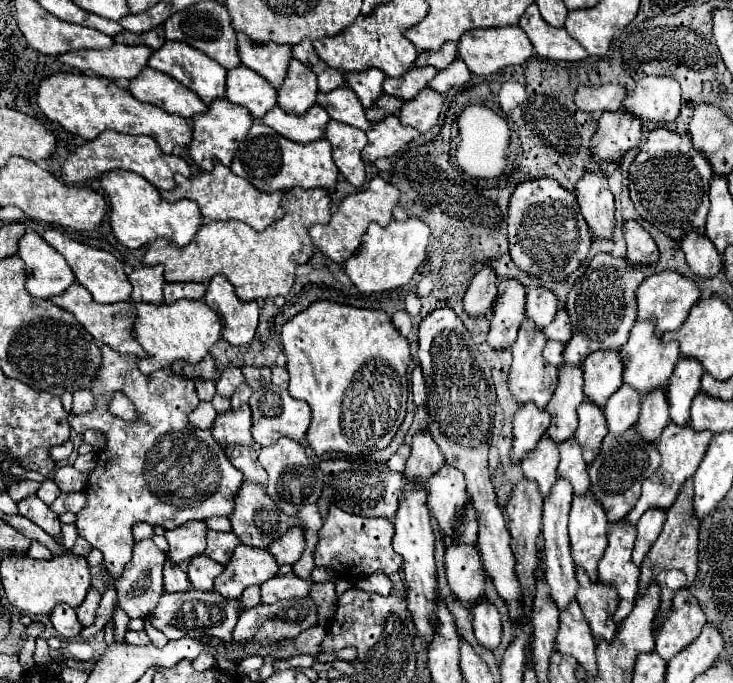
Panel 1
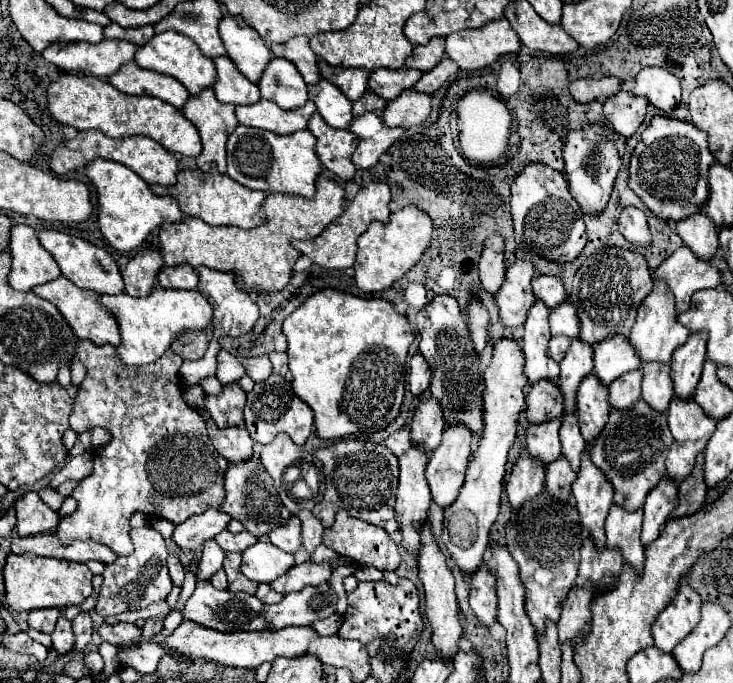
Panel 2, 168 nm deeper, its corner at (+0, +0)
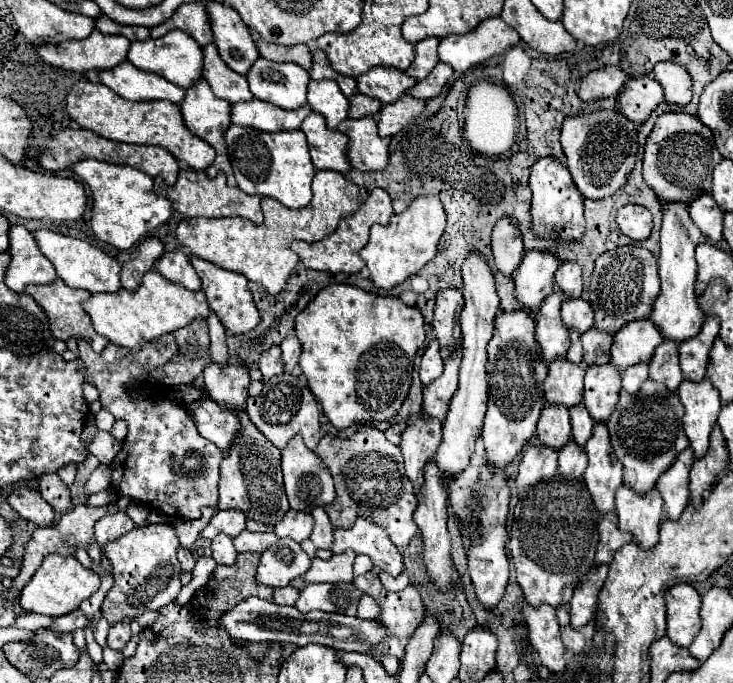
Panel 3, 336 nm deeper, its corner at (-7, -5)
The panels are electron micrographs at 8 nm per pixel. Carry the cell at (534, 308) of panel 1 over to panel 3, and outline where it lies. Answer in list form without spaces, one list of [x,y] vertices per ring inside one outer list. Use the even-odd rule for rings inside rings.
[[[566,261],[556,271],[556,287],[564,291],[566,297],[576,299],[582,295],[582,267],[574,261]]]

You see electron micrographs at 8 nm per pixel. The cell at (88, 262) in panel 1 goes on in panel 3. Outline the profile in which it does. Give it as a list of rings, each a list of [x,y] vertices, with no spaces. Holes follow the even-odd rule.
[[[48,229],[34,231],[34,239],[44,253],[44,257],[54,263],[56,275],[68,285],[68,287],[78,287],[86,289],[90,293],[114,293],[120,289],[120,265],[116,259],[106,255],[104,251],[92,247],[90,243],[76,239],[76,237],[66,237]]]

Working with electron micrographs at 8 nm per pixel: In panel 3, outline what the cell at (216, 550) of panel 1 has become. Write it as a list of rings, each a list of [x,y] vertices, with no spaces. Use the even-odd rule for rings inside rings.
[[[248,529],[244,533],[240,533],[238,537],[234,537],[234,547],[238,553],[244,551],[252,551],[252,553],[262,553],[264,549],[268,549],[270,545],[274,545],[278,541],[276,533],[250,533]]]

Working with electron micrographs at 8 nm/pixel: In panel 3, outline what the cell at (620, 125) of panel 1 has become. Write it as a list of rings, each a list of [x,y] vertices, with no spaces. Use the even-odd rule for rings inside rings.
[[[630,77],[624,85],[624,89],[618,95],[616,109],[626,115],[630,121],[640,125],[650,117],[650,113],[664,101],[662,85],[658,81],[652,81],[650,77]]]

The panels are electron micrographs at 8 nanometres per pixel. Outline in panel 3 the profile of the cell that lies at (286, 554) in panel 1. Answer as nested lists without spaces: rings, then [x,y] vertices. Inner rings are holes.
[[[290,509],[286,513],[286,517],[282,517],[282,521],[278,521],[278,525],[274,525],[274,533],[278,537],[292,537],[294,541],[302,543],[304,539],[310,537],[312,527],[314,527],[314,519],[310,513]]]

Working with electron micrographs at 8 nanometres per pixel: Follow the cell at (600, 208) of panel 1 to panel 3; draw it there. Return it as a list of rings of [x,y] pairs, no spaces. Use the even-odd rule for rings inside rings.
[[[594,111],[564,119],[560,143],[578,191],[588,199],[604,199],[622,189],[636,163],[636,125],[618,111]]]

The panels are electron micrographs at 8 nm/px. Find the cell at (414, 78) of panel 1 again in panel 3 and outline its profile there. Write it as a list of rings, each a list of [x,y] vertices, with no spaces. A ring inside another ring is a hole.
[[[378,67],[372,71],[366,71],[362,77],[356,77],[358,91],[378,99],[380,103],[394,103],[404,95],[410,87],[416,85],[416,79],[404,75],[396,69]]]

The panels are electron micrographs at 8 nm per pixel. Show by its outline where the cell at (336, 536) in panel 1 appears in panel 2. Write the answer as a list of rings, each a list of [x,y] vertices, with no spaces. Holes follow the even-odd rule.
[[[337,512],[335,524],[331,528],[325,528],[325,532],[323,532],[323,544],[327,548],[335,550],[341,558],[349,558],[357,566],[375,566],[377,570],[395,570],[401,562],[397,544],[383,528],[371,526],[357,518],[351,518],[351,516],[347,516],[347,512]]]

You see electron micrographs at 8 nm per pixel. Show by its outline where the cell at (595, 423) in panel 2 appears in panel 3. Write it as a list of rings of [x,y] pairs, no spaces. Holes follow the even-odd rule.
[[[590,365],[584,377],[584,405],[594,421],[606,421],[618,405],[622,373],[614,365]]]

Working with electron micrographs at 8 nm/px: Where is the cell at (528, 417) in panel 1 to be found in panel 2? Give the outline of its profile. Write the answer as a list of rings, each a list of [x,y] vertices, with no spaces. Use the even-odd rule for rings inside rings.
[[[541,380],[535,386],[531,386],[525,396],[525,402],[527,402],[525,414],[529,424],[543,424],[547,420],[563,416],[563,398],[557,386],[551,382]]]

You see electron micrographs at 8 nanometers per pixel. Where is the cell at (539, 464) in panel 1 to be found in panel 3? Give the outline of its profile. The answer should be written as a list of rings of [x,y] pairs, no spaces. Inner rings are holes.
[[[546,405],[542,409],[542,415],[540,415],[540,421],[538,421],[536,437],[546,447],[562,449],[572,437],[568,409],[562,407],[562,405]]]

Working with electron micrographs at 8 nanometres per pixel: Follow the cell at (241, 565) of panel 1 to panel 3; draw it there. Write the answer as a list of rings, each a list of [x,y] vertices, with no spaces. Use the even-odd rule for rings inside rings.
[[[278,539],[270,549],[262,553],[258,565],[258,583],[270,587],[286,587],[292,579],[304,575],[310,569],[312,559],[304,553],[300,543]]]

